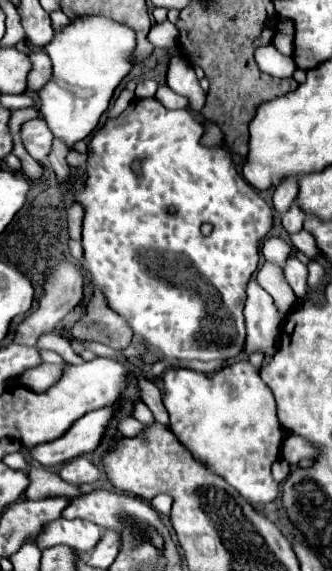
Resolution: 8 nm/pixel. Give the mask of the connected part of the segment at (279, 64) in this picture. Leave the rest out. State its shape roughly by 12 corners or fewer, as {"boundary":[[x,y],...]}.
{"boundary":[[273,44],[255,52],[259,68],[271,76],[287,78],[295,72],[291,56]]}

